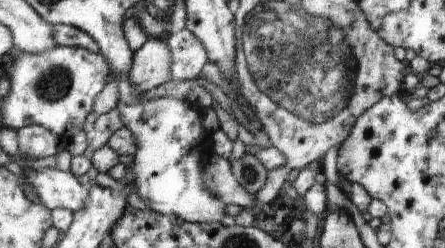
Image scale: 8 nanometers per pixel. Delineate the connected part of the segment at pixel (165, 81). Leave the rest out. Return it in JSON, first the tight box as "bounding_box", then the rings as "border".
{"bounding_box":[130,39,170,93],"border":[[[150,39],[138,49],[134,54],[132,70],[130,70],[130,82],[138,88],[140,93],[152,90],[156,86],[170,85],[169,80],[169,48],[168,45],[160,39]]]}

